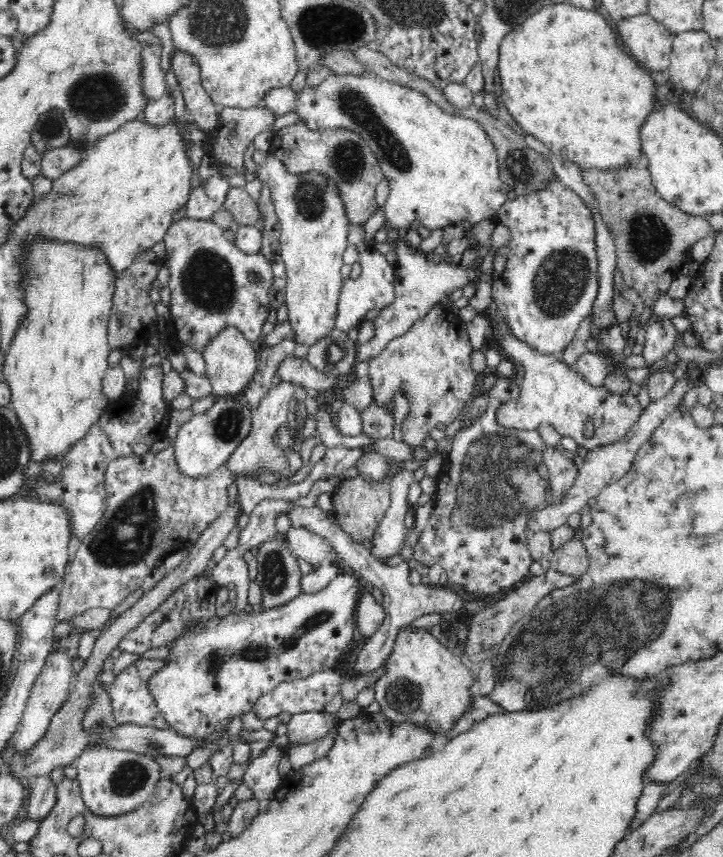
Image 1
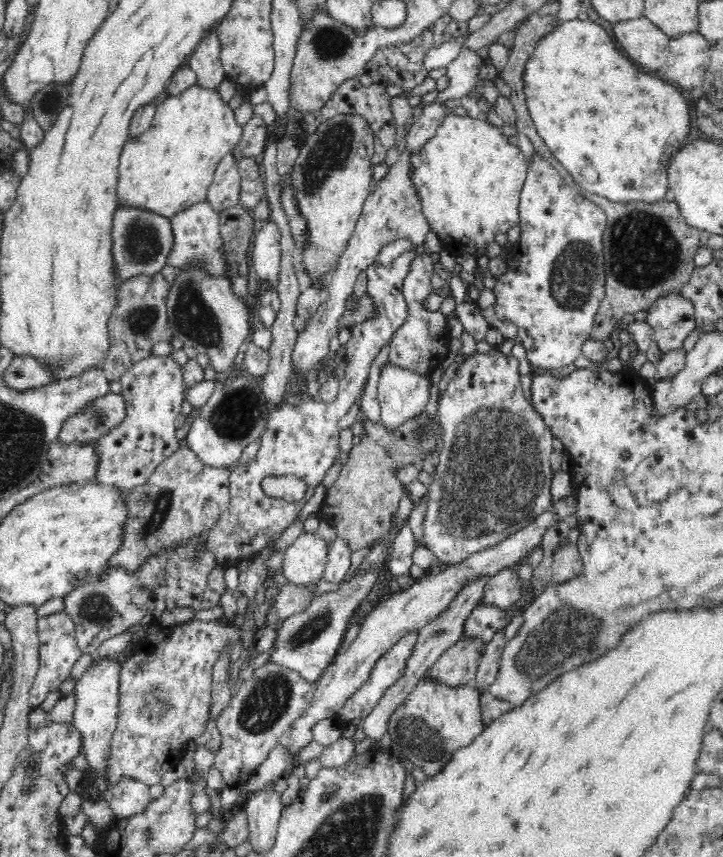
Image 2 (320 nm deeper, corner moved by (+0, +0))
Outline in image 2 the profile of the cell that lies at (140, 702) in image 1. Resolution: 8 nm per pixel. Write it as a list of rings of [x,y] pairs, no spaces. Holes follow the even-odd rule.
[[[194,620],[176,626],[173,632],[163,632],[157,629],[148,634],[146,636],[146,642],[149,644],[148,651],[140,656],[130,656],[119,668],[119,715],[116,732],[112,738],[112,756],[110,756],[110,768],[108,768],[111,781],[94,777],[89,772],[86,760],[79,751],[69,764],[76,766],[76,770],[81,773],[81,788],[94,784],[96,788],[99,788],[99,794],[102,794],[110,783],[123,774],[132,775],[150,786],[160,783],[162,776],[183,758],[186,742],[202,735],[208,718],[213,664],[218,658],[220,649],[226,643],[236,646],[242,642],[240,635],[241,632],[230,625],[230,620]]]

